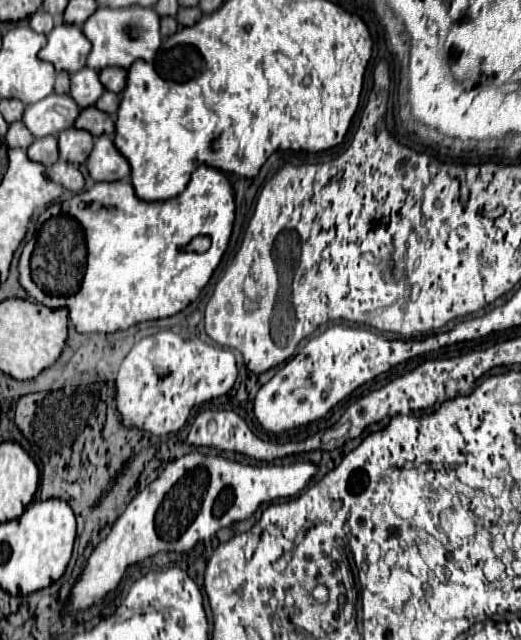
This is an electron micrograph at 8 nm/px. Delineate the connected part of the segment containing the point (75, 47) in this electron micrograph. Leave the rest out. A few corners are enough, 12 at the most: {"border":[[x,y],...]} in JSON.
{"border":[[61,23],[39,59],[55,71],[85,67],[91,41],[81,27]]}

